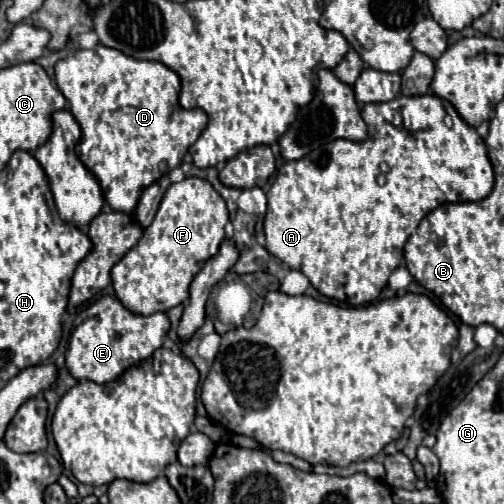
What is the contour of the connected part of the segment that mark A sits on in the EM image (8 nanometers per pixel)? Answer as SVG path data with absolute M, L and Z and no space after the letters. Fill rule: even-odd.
M398 95L396 99L388 101L388 103L368 103L362 107L362 119L366 121L368 125L368 139L366 141L360 141L360 143L354 143L354 141L348 141L348 139L336 139L336 141L330 141L326 147L322 149L316 149L312 153L308 153L306 157L302 157L300 161L288 161L284 163L278 173L276 173L276 179L268 191L268 211L266 211L266 217L264 217L264 233L266 233L266 249L282 259L290 269L296 269L296 271L302 271L310 283L326 297L330 299L338 299L338 301L344 301L348 305L366 305L366 303L372 303L374 299L378 299L380 291L386 287L388 283L388 277L390 273L400 265L400 261L404 259L404 243L406 239L416 231L418 223L436 207L444 205L444 203L464 203L464 201L480 201L484 199L492 187L494 187L494 171L492 171L492 163L488 159L488 153L486 153L486 145L484 145L484 139L476 133L474 127L470 127L464 119L460 119L460 115L456 113L456 109L446 103L444 99L436 97L436 95L416 95L416 97L406 97L406 95ZM450 116L452 125L446 125L444 123L444 117ZM386 161L390 171L386 173L386 183L384 185L378 185L378 171L380 171L380 163Z

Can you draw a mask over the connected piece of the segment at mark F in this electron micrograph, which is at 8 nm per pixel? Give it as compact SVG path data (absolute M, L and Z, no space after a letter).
M190 177L172 183L152 225L144 229L138 245L112 267L116 297L136 315L152 315L186 303L194 275L204 267L208 257L218 253L218 247L226 237L226 223L228 209L224 199L212 189L212 185L208 185L208 181Z

